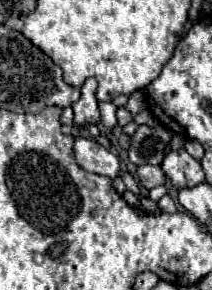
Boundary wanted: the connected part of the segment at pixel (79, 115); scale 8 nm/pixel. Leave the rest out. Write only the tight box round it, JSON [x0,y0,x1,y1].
[72,78,100,126]

